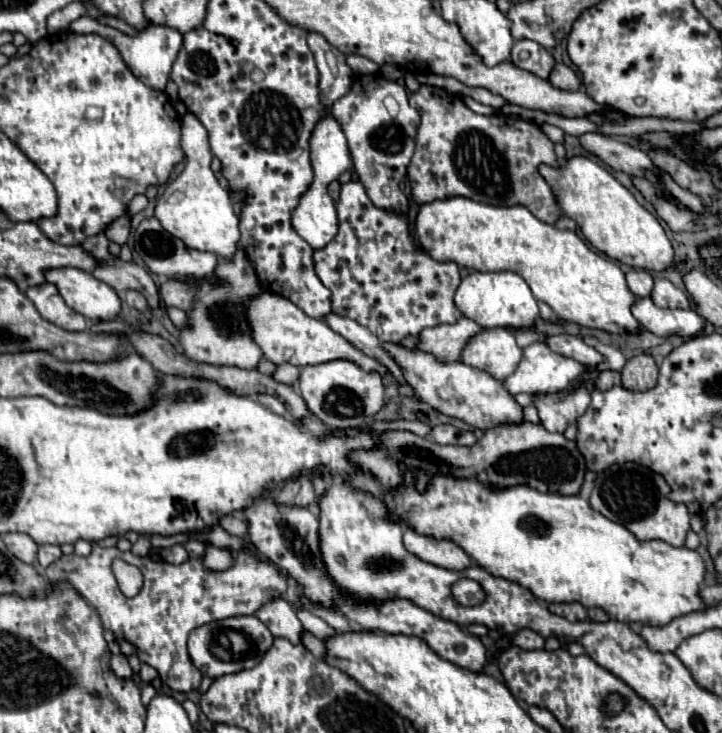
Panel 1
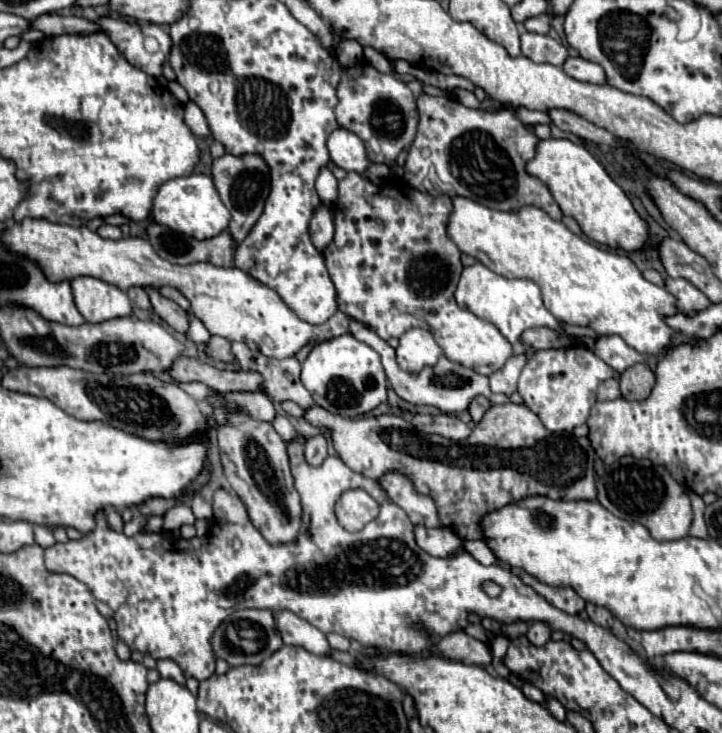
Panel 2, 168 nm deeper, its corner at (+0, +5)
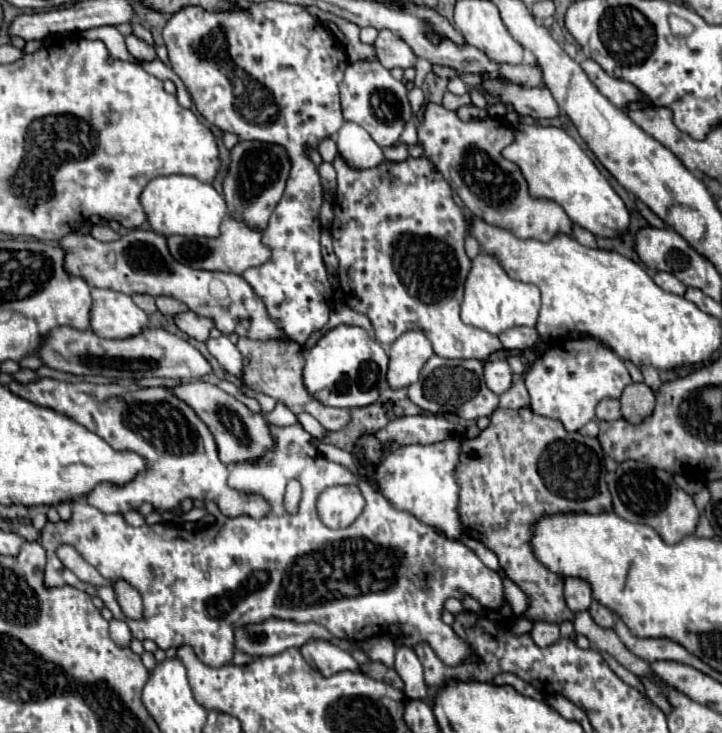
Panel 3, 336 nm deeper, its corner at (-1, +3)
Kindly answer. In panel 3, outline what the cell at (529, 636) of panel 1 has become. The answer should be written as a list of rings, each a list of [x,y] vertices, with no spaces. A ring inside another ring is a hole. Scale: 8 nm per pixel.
[[[537,621],[533,631],[531,631],[533,641],[539,647],[547,647],[551,643],[555,643],[561,635],[559,635],[559,625],[557,623],[545,623],[545,621]]]

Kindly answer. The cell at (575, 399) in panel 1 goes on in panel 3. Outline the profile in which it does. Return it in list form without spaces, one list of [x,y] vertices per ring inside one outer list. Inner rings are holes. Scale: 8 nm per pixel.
[[[591,335],[553,341],[531,363],[525,377],[531,395],[531,409],[537,415],[561,421],[567,431],[579,431],[583,425],[593,421],[597,403],[603,399],[619,399],[623,389],[631,383],[625,361]]]

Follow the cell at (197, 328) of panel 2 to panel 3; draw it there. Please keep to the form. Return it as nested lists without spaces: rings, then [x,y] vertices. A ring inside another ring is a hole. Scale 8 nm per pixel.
[[[221,335],[221,337],[209,339],[207,341],[207,349],[233,377],[243,381],[243,369],[245,369],[243,367],[243,357],[241,357],[241,353],[239,353],[235,343],[231,343],[225,335]]]

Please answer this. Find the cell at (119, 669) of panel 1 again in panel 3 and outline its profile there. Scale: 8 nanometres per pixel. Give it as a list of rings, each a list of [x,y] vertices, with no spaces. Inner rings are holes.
[[[111,619],[109,625],[111,625],[111,639],[113,639],[117,645],[127,647],[127,645],[131,643],[131,631],[129,631],[127,623],[125,623],[125,621],[119,621],[119,619]]]

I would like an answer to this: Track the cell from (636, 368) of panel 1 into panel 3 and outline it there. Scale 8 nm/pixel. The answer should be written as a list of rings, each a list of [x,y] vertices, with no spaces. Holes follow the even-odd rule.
[[[631,383],[621,395],[621,413],[623,419],[639,425],[653,413],[655,407],[655,393],[645,383]]]

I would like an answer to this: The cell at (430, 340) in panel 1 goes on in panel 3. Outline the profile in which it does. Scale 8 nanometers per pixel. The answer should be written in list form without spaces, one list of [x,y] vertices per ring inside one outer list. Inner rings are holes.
[[[405,331],[389,351],[387,383],[391,389],[409,387],[419,379],[425,361],[433,355],[431,341],[423,331]]]

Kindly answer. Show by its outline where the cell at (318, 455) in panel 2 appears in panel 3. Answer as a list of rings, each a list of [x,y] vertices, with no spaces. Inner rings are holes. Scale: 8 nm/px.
[[[239,339],[237,343],[239,351],[249,357],[249,365],[245,367],[245,385],[251,387],[253,391],[267,393],[277,401],[283,401],[293,413],[309,413],[313,415],[325,429],[335,431],[343,429],[351,421],[351,411],[349,409],[337,409],[337,407],[327,407],[319,403],[303,385],[303,365],[305,365],[305,349],[297,345],[295,341],[287,339],[267,339],[267,341],[257,341],[257,339]]]

